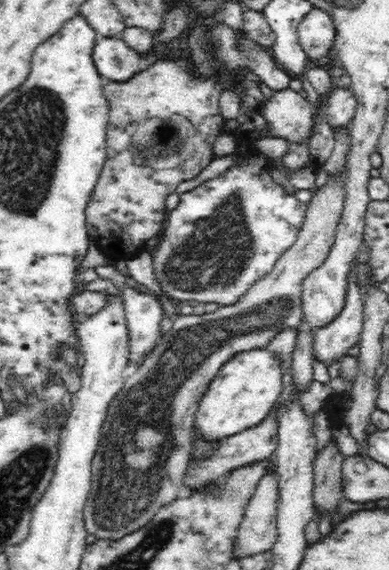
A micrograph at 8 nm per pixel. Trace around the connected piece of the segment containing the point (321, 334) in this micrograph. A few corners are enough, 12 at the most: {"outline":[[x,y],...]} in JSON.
{"outline":[[352,268],[344,308],[315,330],[313,356],[328,368],[362,332],[363,295]]}

